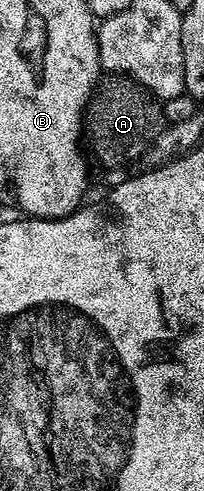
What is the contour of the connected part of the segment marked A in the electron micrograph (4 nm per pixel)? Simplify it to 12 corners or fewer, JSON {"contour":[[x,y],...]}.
{"contour":[[107,76],[84,110],[100,166],[147,152],[168,124],[134,78]]}

